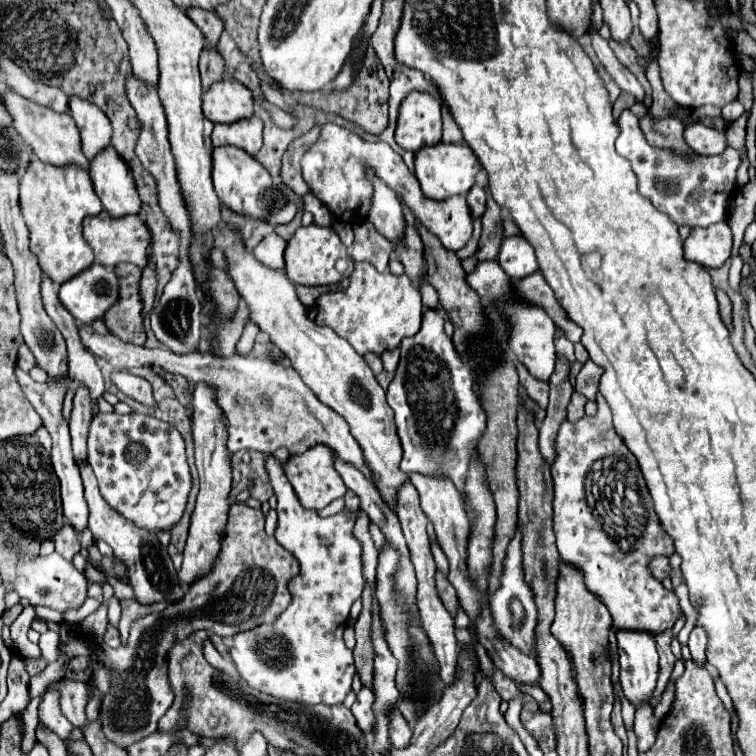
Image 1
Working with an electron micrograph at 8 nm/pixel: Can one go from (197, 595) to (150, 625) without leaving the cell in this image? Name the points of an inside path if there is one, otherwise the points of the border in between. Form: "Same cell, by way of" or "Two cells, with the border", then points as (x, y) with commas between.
Same cell, by way of (180, 616)

